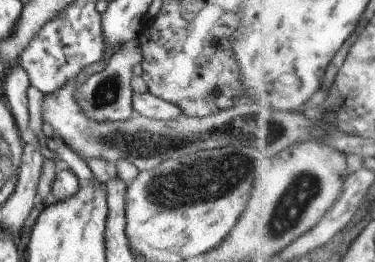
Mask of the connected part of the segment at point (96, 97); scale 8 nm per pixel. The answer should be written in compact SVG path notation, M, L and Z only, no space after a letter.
M131 38L127 42L123 42L118 50L115 50L109 57L107 66L101 72L93 73L82 84L77 86L75 90L75 102L79 106L79 110L83 112L85 118L105 118L105 121L123 121L135 113L131 106L131 76L133 72L131 68L135 64L140 64L141 60L140 46L137 38Z

